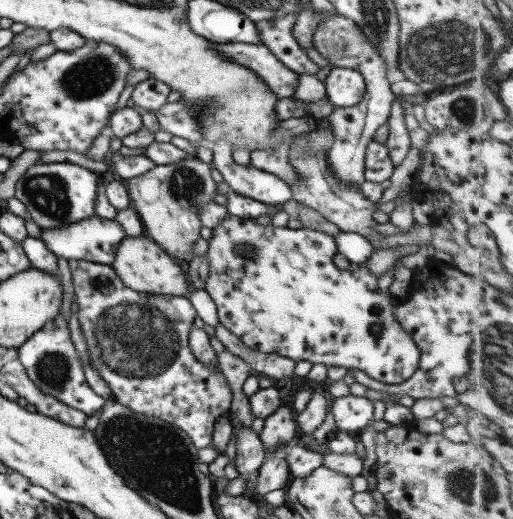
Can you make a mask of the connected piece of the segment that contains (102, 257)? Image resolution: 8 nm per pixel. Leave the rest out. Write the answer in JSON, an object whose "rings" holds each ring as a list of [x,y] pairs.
{"rings":[[[98,216],[73,223],[63,230],[41,230],[42,241],[56,258],[75,259],[112,266],[116,248],[123,242],[125,231],[114,220]]]}

